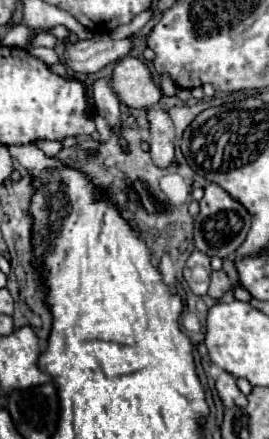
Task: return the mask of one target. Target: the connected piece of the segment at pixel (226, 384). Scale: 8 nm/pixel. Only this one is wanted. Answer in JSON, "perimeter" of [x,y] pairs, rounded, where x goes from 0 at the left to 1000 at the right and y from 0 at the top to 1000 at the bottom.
{"perimeter":[[[825,847],[803,866],[803,888],[833,916],[840,929],[862,925],[914,925],[914,902],[892,893],[892,884],[877,879],[877,861],[855,847]]]}

